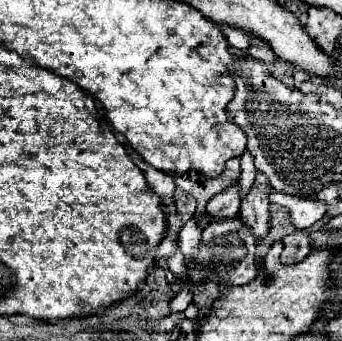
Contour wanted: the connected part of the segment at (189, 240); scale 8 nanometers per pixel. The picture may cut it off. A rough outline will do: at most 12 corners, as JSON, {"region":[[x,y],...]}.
{"region":[[192,217],[178,235],[180,251],[194,251],[202,231]]}

